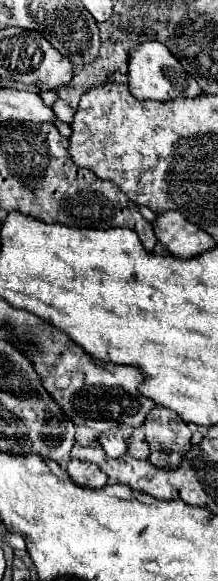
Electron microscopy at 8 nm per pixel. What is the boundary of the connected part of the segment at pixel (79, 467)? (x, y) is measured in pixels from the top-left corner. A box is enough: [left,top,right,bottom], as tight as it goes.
[66,458,108,490]

